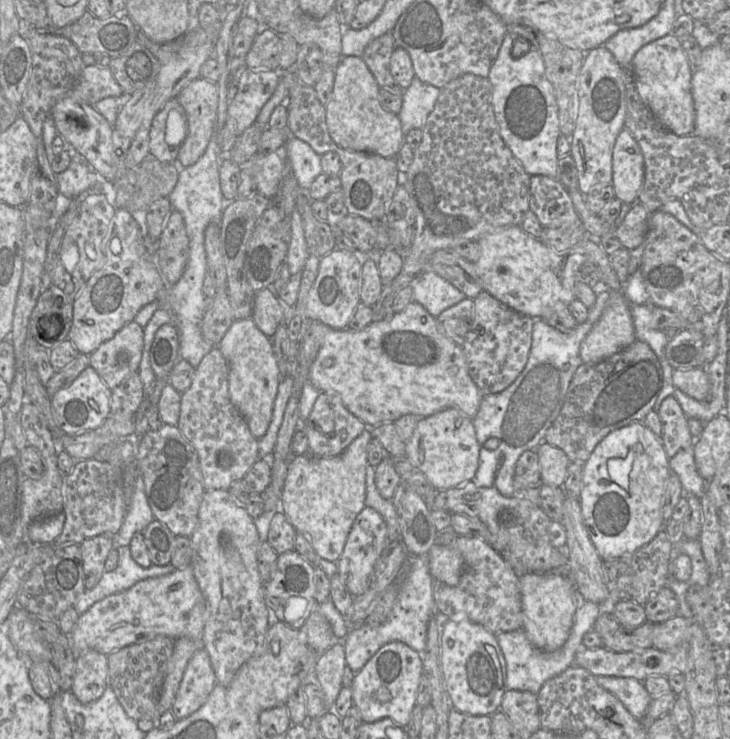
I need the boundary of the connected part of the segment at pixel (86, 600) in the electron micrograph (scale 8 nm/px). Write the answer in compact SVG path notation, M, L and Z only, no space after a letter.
M115 546L115 548L119 554L116 569L111 572L104 571L99 583L94 588L86 590L74 604L79 615L85 613L94 603L127 590L141 580L170 574L176 570L171 563L164 566L153 564L144 568L133 560L129 546Z

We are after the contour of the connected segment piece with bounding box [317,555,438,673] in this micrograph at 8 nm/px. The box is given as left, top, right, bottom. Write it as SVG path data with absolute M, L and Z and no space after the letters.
M408 555L405 562L405 572L399 583L398 594L391 612L386 621L379 625L362 623L350 628L346 618L340 614L330 598L323 603L317 603L318 611L327 619L336 638L342 641L346 665L354 673L359 672L382 646L390 642L403 642L422 655L426 648L429 621L438 614L433 598L433 580L429 570L428 555Z

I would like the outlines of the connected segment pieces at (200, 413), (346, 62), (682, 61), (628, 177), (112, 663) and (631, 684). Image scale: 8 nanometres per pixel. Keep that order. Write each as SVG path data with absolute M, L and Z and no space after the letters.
M214 346L195 368L190 387L181 393L180 414L177 428L195 449L200 465L205 490L228 490L231 483L241 480L258 460L258 439L250 432L245 418L233 406L228 389L229 368L217 346Z
M343 56L335 69L334 87L325 106L332 140L342 148L395 158L403 144L398 115L386 110L379 98L378 83L361 57Z
M672 34L643 46L631 62L634 82L642 102L657 121L678 136L694 133L695 108L691 93L693 68L682 48L681 41Z
M623 128L612 154L612 186L615 198L622 203L639 203L638 195L644 181L644 156L627 128Z
M159 635L152 640L132 644L107 655L109 686L126 714L133 720L151 719L157 722L161 715L158 712L158 702L167 664L173 653L174 641L168 636Z
M595 676L597 682L606 690L614 694L637 719L643 721L652 696L644 683L633 677Z

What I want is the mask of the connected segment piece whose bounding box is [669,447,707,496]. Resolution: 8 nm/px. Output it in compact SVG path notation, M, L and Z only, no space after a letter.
M693 447L679 450L670 458L669 466L671 472L678 476L684 495L700 496L704 492L707 481L697 470Z

